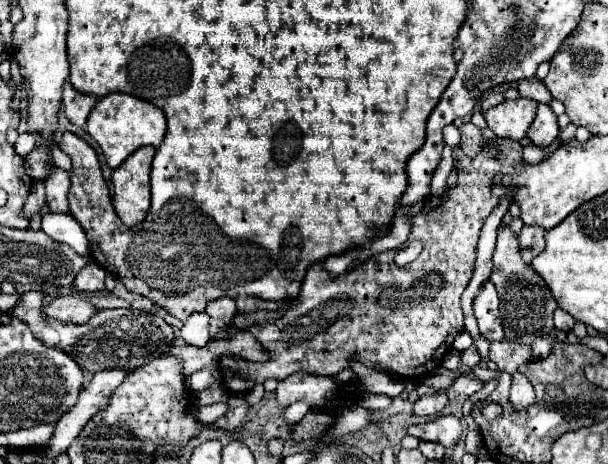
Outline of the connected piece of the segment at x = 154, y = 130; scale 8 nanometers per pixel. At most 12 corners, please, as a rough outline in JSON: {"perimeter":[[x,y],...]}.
{"perimeter":[[130,94],[98,100],[86,130],[114,170],[166,134],[160,108]]}

